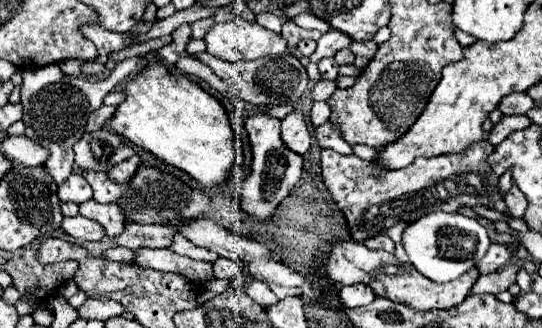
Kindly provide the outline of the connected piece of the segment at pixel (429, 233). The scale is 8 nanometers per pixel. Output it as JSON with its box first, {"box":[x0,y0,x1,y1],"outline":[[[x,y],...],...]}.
{"box":[402,213,490,283],"outline":[[[428,213],[408,225],[402,245],[410,257],[410,263],[422,275],[432,277],[432,281],[446,283],[476,267],[476,261],[480,261],[490,247],[490,237],[486,227],[482,227],[476,219],[460,213]]]}

